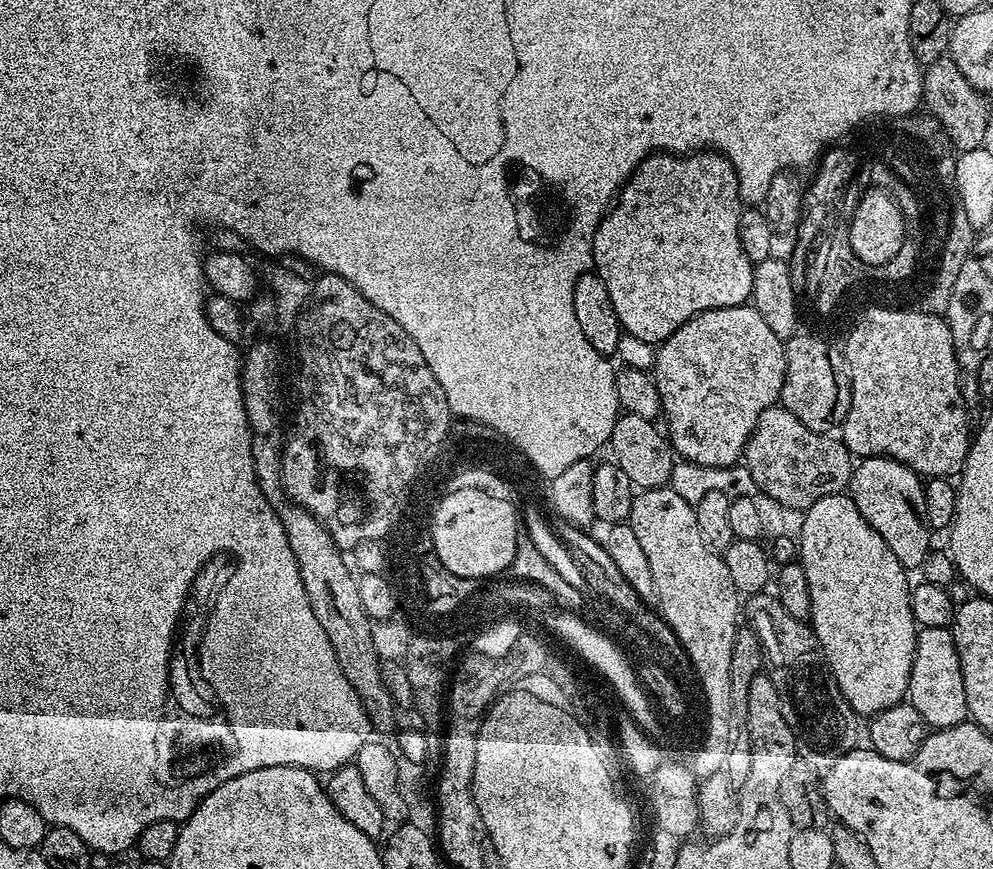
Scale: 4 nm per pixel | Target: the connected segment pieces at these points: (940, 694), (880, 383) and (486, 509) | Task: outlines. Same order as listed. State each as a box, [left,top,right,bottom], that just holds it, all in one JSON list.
[[906,627,969,730],[842,308,970,478],[430,487,522,579]]

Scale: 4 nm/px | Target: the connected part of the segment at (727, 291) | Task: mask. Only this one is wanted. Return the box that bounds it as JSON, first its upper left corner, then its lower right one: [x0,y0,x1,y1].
[592,150,752,346]

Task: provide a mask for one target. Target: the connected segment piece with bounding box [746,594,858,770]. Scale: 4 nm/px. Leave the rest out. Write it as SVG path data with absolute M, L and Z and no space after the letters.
M757 594L746 600L746 620L756 631L764 651L766 675L774 682L782 702L782 718L796 739L796 754L811 768L826 770L842 754L857 747L856 711L846 702L832 677L824 652L805 621L786 614L782 602L772 594Z

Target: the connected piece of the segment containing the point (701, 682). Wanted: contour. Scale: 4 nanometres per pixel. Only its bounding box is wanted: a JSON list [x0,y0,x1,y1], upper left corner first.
[627,486,742,778]

